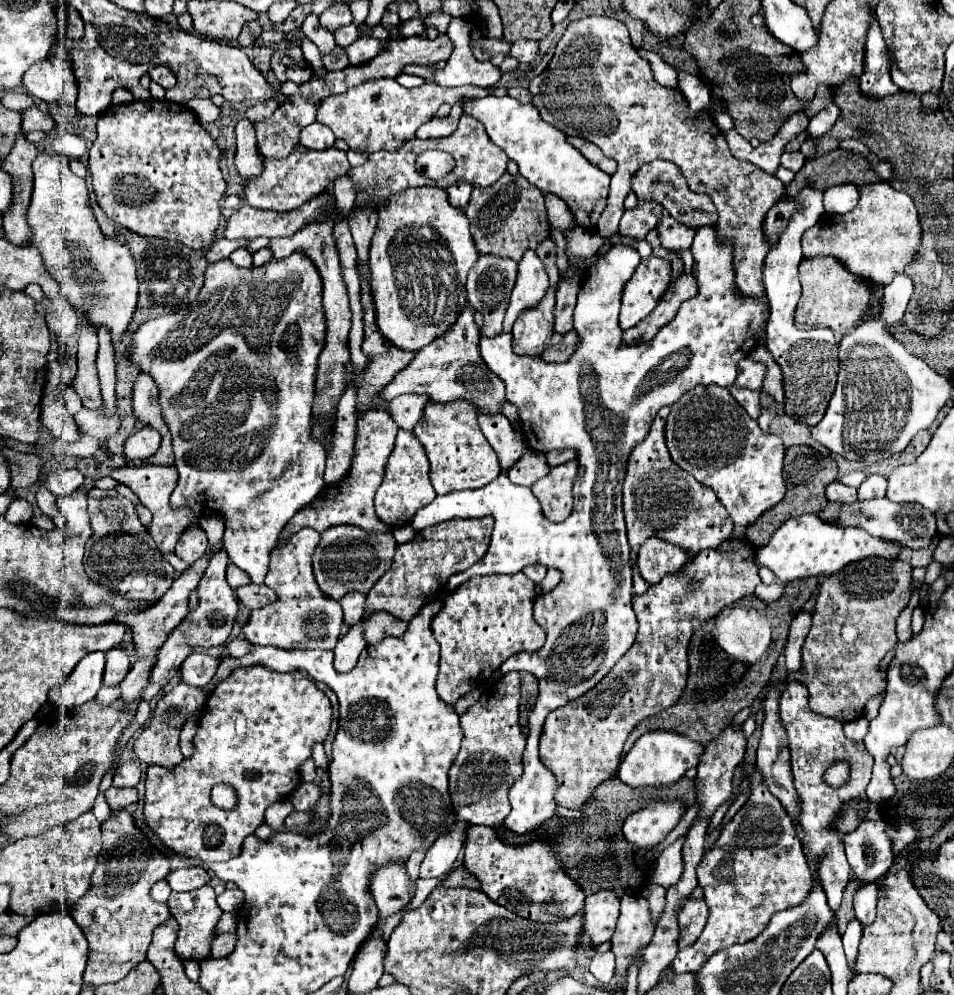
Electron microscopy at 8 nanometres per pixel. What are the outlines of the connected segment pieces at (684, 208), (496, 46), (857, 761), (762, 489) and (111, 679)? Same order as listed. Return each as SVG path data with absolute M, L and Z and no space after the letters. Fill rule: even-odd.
M653 160L649 164L643 164L637 174L633 176L633 184L631 190L637 194L637 198L653 198L659 204L663 204L663 208L681 224L689 226L689 228L701 228L701 226L713 226L717 222L717 210L715 204L711 202L711 198L707 198L707 194L695 194L693 190L689 190L683 174L679 168L675 168L675 164L665 162L665 160Z
M483 38L483 40L471 42L471 50L473 50L475 58L481 62L489 60L493 54L499 54L499 52L509 54L509 48L511 48L511 44L505 40L499 40L499 38Z
M795 680L787 682L787 686L781 694L781 720L783 720L783 726L789 736L791 770L793 770L795 788L801 798L799 826L805 832L803 850L813 862L817 862L819 858L823 860L821 866L817 868L817 880L823 884L823 890L827 894L831 910L839 910L843 888L851 880L851 868L847 866L847 858L843 854L843 842L839 838L839 834L835 834L835 830L831 830L831 824L839 816L843 804L865 794L865 788L871 780L873 758L871 758L871 754L867 754L867 748L863 746L863 742L853 742L849 738L845 738L843 724L839 720L819 716L809 708L809 692L803 686L803 682L795 682ZM837 760L847 760L851 764L849 782L839 790L829 788L823 782L823 772L827 770L829 764L833 764Z
M695 386L671 406L665 426L671 460L711 488L735 522L733 538L743 538L745 528L785 496L783 440L763 432L757 420L737 404L727 388Z
M121 648L107 650L105 654L105 672L103 672L103 684L105 686L117 686L131 668L129 656Z

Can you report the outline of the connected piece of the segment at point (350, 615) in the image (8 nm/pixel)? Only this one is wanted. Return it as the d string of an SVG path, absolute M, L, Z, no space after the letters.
M351 592L347 596L341 598L341 606L343 606L343 612L345 612L345 624L347 626L353 626L361 620L363 616L363 608L365 608L365 594L359 594L359 592Z

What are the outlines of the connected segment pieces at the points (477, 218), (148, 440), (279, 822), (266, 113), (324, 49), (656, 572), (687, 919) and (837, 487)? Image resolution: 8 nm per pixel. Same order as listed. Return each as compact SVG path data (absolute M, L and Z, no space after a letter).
M505 172L495 184L487 188L473 188L465 214L471 222L471 236L479 254L497 254L499 258L519 262L525 250L535 250L539 242L551 234L543 192L529 184L521 174L513 176Z
M143 428L135 432L131 438L127 438L123 452L127 460L147 460L159 450L159 444L161 444L161 434L157 430Z
M281 800L281 802L275 802L267 808L267 814L265 814L265 822L267 826L273 828L273 832L279 832L283 828L283 820L293 812L293 806L291 802L287 800Z
M270 99L266 102L259 102L255 106L250 107L245 112L245 116L247 119L251 120L251 122L260 122L261 120L265 120L275 112L278 108L278 104L274 99Z
M313 12L307 14L307 18L305 18L305 22L303 22L301 28L303 28L305 36L307 36L311 42L317 44L317 48L321 50L323 56L327 56L327 54L333 52L333 48L335 48L333 32L327 30L327 28L323 28L323 26L319 24L319 16L317 16L317 14L313 14Z
M649 538L637 552L637 568L649 584L657 584L663 574L675 572L689 560L687 550L681 546L663 542L661 538Z
M693 900L693 902L687 902L681 912L679 912L679 948L687 948L691 946L701 930L705 928L705 922L707 922L707 904L703 900Z
M833 482L827 486L827 498L837 504L853 504L857 500L857 488L849 488L839 482Z

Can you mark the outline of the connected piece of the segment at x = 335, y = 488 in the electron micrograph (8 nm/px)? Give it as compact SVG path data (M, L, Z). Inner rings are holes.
M371 410L363 416L359 416L357 418L355 454L353 454L353 464L351 464L349 474L335 484L327 484L321 490L321 494L315 498L315 502L311 502L311 506L305 506L303 510L299 510L291 518L291 522L287 522L283 534L279 534L279 542L275 546L285 546L289 542L289 538L295 532L299 532L301 528L315 528L317 532L325 532L331 526L353 524L367 532L391 532L391 526L387 526L385 522L381 522L377 518L375 508L373 508L373 496L383 482L387 458L393 450L397 430L399 430L399 426L391 420L387 410Z

